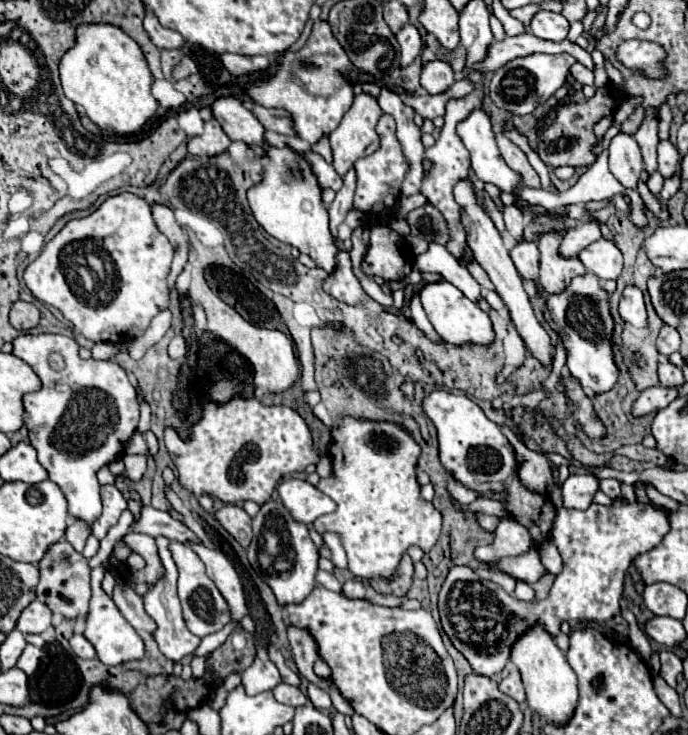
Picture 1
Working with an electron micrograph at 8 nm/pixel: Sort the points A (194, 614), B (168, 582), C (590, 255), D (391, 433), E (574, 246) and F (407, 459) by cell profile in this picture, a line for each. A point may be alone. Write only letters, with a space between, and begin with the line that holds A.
A
B
C
D F
E

